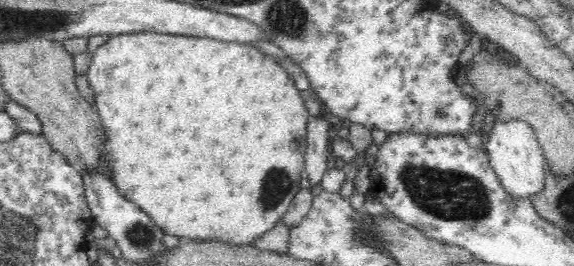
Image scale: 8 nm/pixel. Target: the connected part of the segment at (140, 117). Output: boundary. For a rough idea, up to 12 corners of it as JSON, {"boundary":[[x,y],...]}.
{"boundary":[[112,35],[100,162],[183,242],[253,246],[304,94],[246,43]]}

